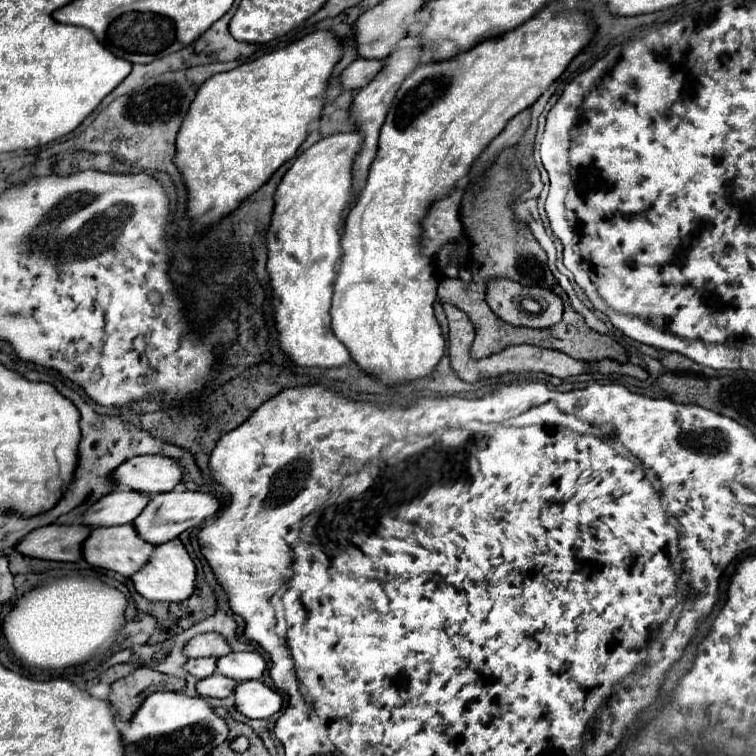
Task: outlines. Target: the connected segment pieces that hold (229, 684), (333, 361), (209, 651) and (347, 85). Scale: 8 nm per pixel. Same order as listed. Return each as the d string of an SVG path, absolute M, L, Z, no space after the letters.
M212 674L204 680L200 680L196 684L196 690L200 696L208 696L208 698L228 698L234 694L238 682L230 680L228 676L220 676L220 674Z
M358 132L332 134L304 150L294 164L288 168L280 180L274 194L274 212L266 232L266 272L272 288L272 310L278 332L278 346L282 354L302 368L340 368L350 364L350 354L342 342L334 336L330 328L330 302L332 302L332 280L334 262L340 256L340 236L338 226L342 220L342 210L350 202L352 172L350 162L360 150L362 136Z
M216 632L198 634L184 648L184 654L188 658L202 658L202 656L220 658L220 656L226 656L230 652L232 652L232 648L230 648L228 640L222 634L216 634Z
M354 60L342 74L340 74L340 88L342 90L358 90L362 86L366 86L374 74L378 74L378 70L382 68L382 62L376 60Z

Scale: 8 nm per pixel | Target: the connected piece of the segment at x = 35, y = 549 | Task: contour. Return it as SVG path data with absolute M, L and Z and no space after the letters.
M72 524L72 526L44 526L20 540L16 546L18 552L56 562L80 562L82 560L82 542L90 536L90 526Z

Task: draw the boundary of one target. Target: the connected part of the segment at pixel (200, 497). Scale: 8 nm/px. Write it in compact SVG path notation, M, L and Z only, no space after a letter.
M186 490L186 492L162 492L162 494L156 494L152 498L152 502L146 506L146 510L134 520L134 528L138 530L138 534L146 542L158 546L158 544L174 540L182 532L190 530L192 520L202 522L202 520L214 516L218 510L220 510L220 502L212 494L206 494L206 492L190 492L190 490Z

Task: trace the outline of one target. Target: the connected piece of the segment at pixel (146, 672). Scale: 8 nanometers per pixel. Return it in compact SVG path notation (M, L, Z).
M142 666L142 668L136 668L132 674L128 674L126 678L112 684L110 702L118 708L120 720L130 722L132 716L136 714L138 706L142 706L142 702L146 700L148 694L158 692L158 690L182 692L184 686L186 686L186 680L182 680L182 678L158 674L156 670Z

